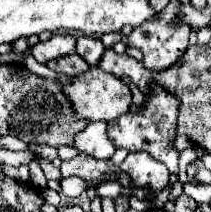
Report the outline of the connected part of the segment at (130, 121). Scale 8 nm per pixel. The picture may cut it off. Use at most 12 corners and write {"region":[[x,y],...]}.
{"region":[[153,87],[141,109],[109,123],[127,151],[147,151],[179,173],[179,101]]}

